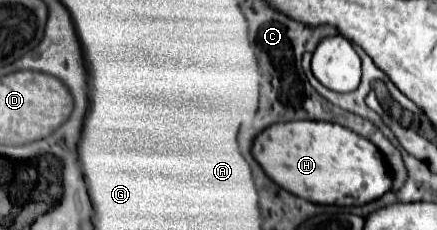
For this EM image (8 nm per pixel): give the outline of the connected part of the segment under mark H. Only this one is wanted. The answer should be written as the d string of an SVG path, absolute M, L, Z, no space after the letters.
M275 123L255 137L251 153L273 183L311 203L363 205L391 189L391 175L381 151L369 139L335 123Z

